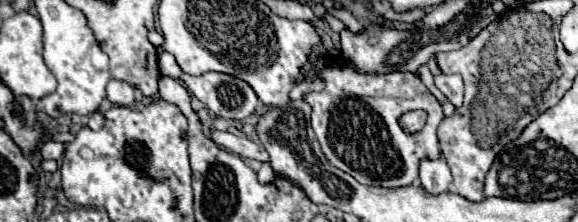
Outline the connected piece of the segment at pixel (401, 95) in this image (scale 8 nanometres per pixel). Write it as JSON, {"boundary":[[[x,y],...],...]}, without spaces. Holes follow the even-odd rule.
{"boundary":[[[318,59],[310,71],[320,73],[326,87],[320,93],[308,93],[304,97],[306,103],[312,107],[312,129],[316,133],[316,139],[320,143],[320,149],[328,163],[332,163],[336,169],[352,175],[362,185],[378,185],[378,187],[406,187],[418,181],[418,167],[422,159],[438,159],[440,157],[440,145],[436,137],[436,129],[440,121],[444,119],[442,105],[438,99],[428,91],[428,87],[420,81],[414,73],[402,73],[392,71],[386,75],[364,75],[354,71],[350,65],[326,65],[322,59]],[[412,109],[424,109],[428,113],[426,127],[416,133],[408,135],[398,125],[398,117]]]}

